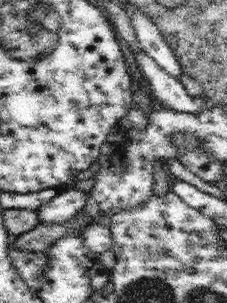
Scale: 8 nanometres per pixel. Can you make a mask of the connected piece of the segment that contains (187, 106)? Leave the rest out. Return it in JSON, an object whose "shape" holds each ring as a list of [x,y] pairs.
{"shape":[[[143,49],[134,59],[146,82],[150,82],[151,96],[157,105],[177,112],[197,114],[209,104],[204,96],[191,97],[181,81],[161,68]]]}

